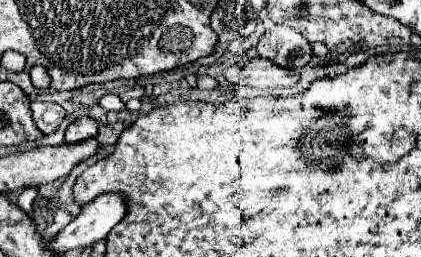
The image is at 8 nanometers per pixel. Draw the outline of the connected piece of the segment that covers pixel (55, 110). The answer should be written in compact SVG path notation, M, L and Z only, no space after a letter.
M34 101L30 105L30 109L32 109L32 117L34 117L36 127L42 133L46 133L46 135L48 133L54 133L60 127L60 123L62 123L62 119L66 115L66 111L60 105L56 105L56 103L40 103L40 101Z

